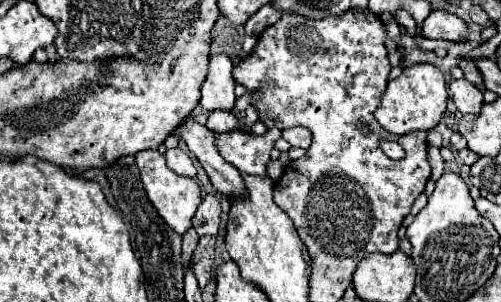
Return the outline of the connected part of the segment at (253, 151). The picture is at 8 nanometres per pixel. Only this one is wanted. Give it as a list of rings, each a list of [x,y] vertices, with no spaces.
[[[267,129],[265,135],[247,135],[243,131],[217,135],[219,153],[241,173],[267,177],[267,163],[271,161],[269,151],[281,137],[279,129]]]

